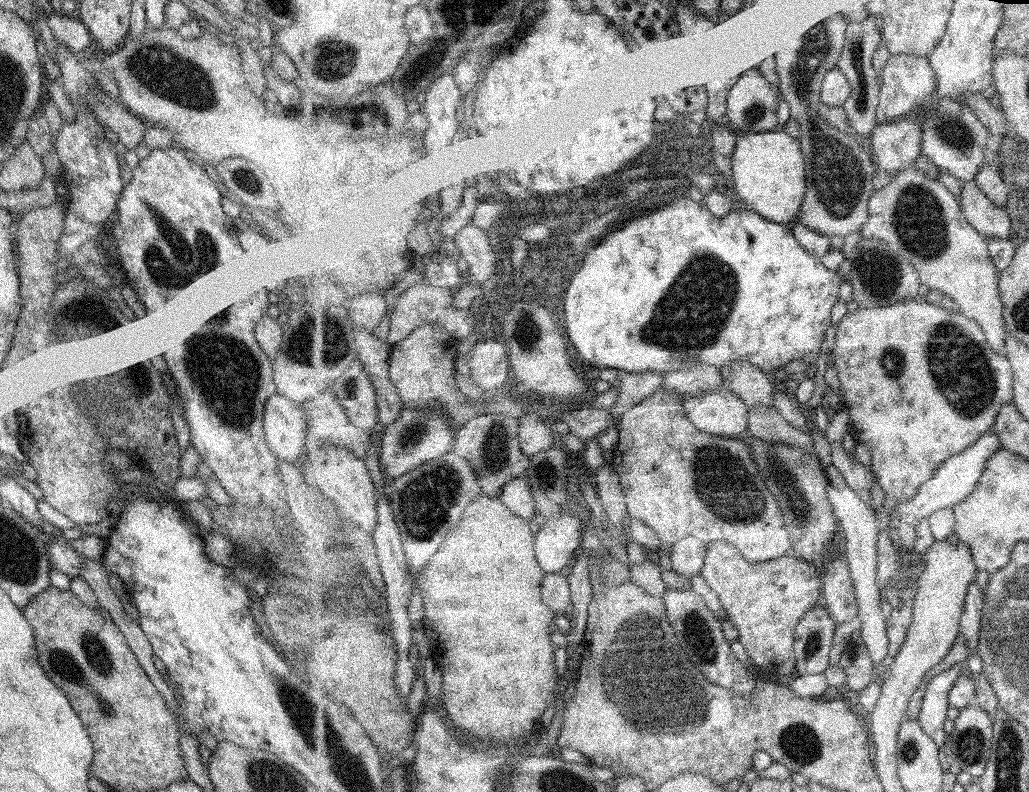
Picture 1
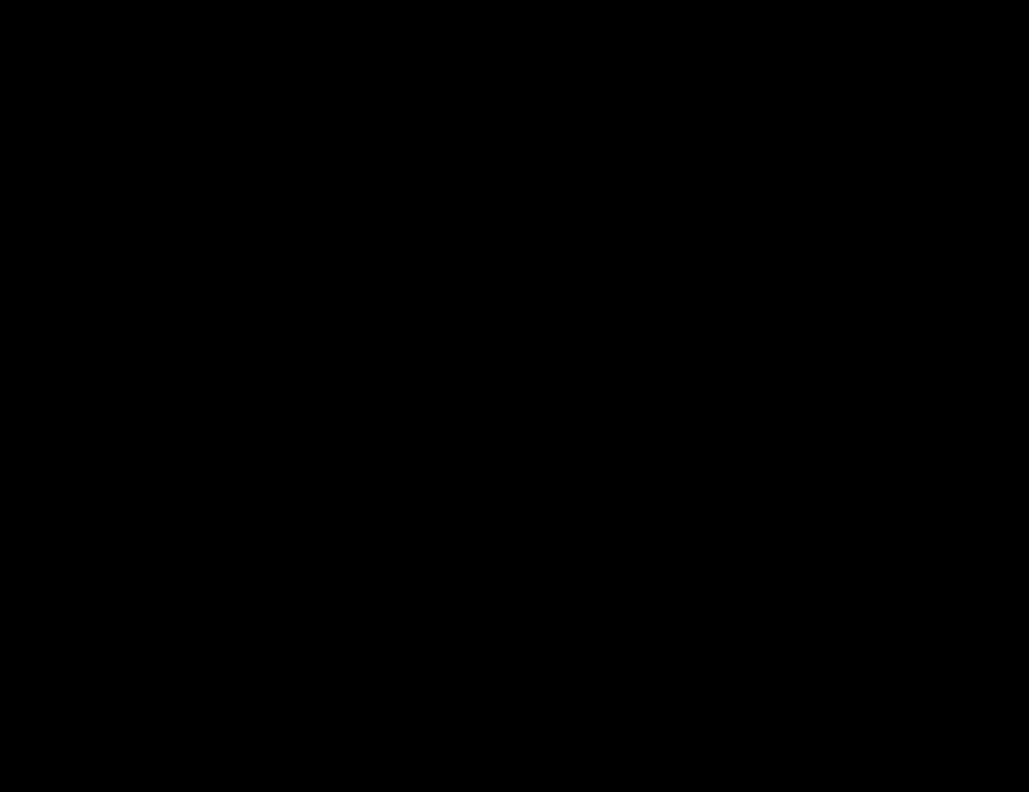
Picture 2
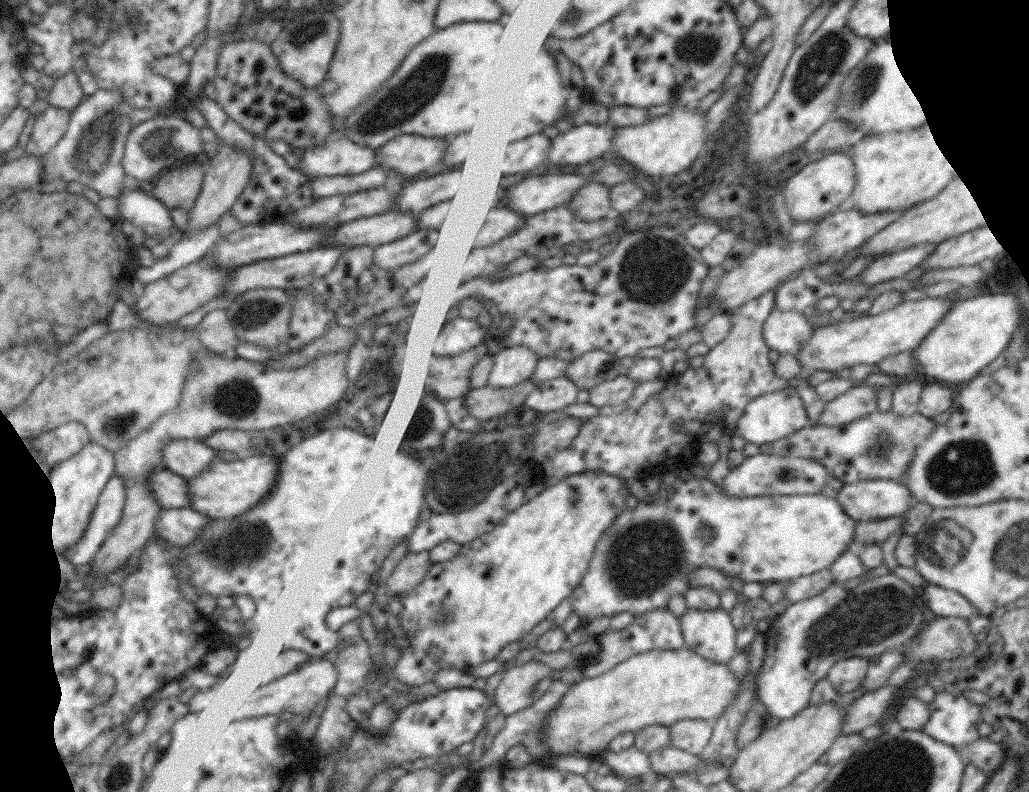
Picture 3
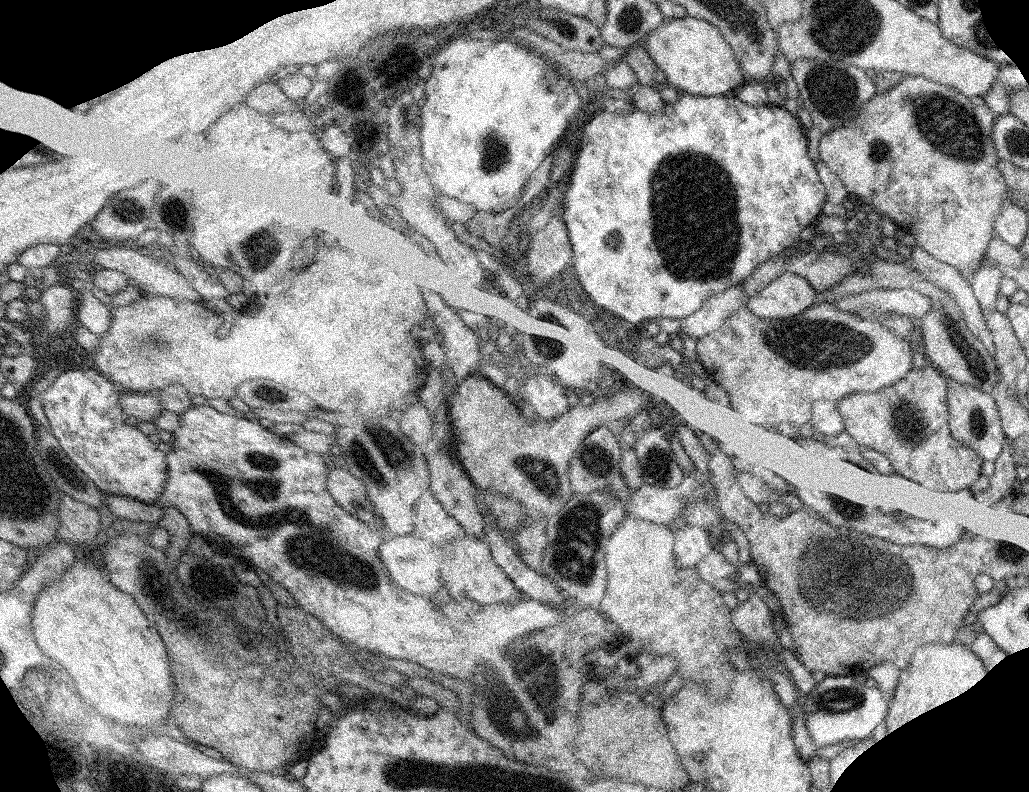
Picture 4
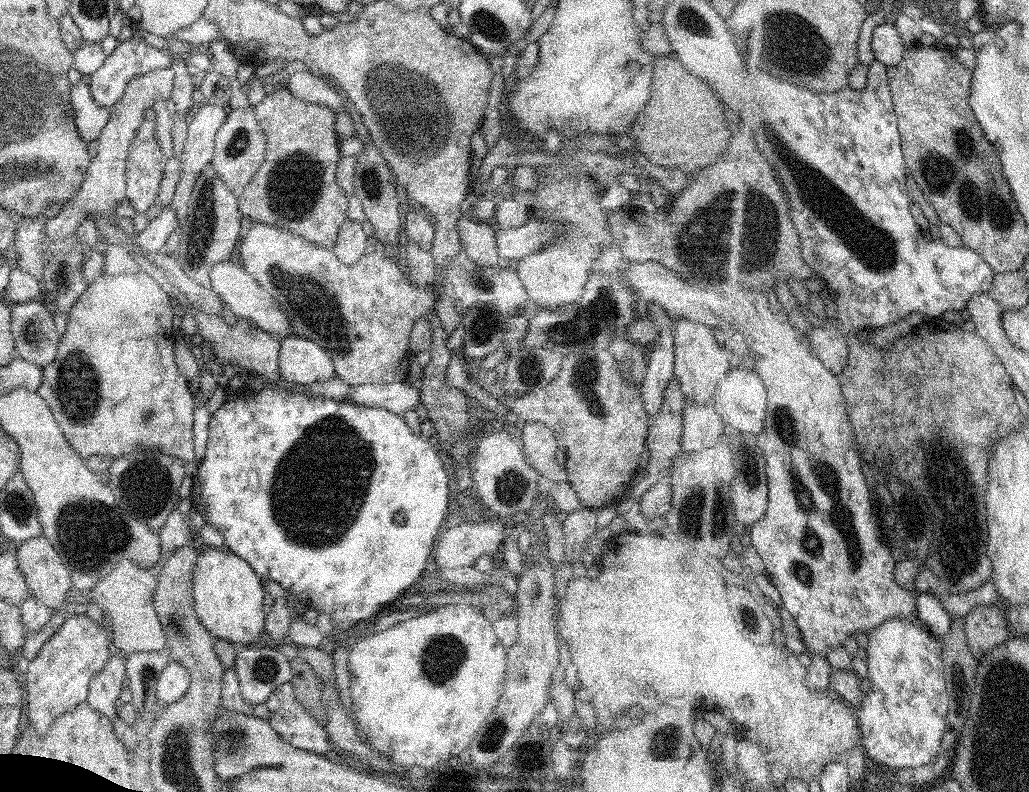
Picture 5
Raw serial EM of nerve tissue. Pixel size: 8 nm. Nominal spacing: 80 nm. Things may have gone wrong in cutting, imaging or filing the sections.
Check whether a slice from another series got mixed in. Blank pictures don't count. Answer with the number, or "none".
3

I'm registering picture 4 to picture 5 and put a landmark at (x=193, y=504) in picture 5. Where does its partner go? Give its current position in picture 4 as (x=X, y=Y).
(x=787, y=110)

